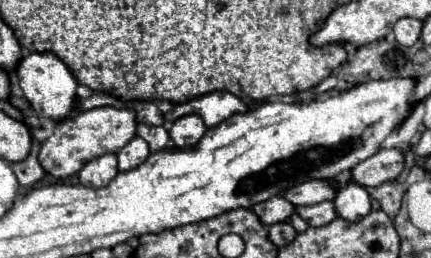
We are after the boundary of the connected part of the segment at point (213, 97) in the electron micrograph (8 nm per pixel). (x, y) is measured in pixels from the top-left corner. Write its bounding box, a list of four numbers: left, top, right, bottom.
[166,91,248,127]

